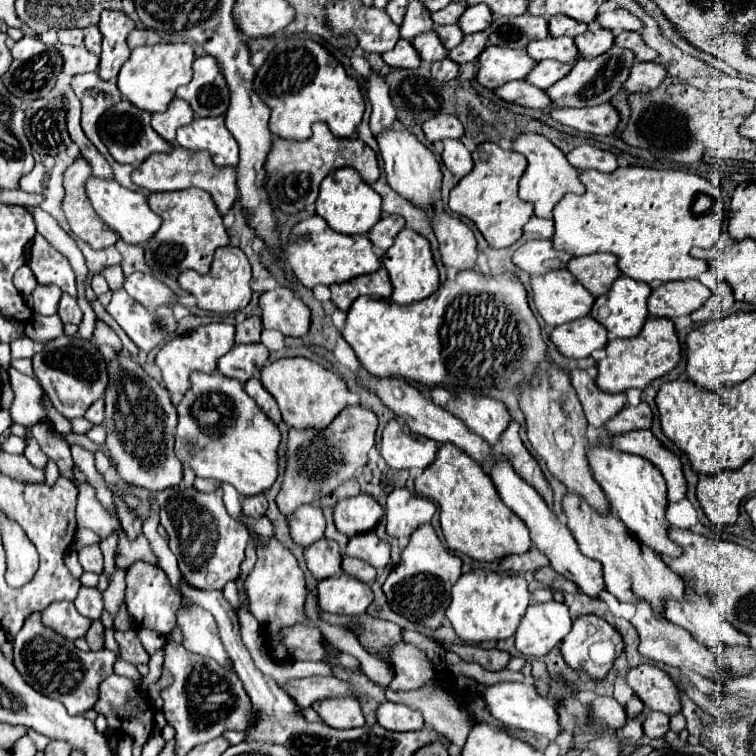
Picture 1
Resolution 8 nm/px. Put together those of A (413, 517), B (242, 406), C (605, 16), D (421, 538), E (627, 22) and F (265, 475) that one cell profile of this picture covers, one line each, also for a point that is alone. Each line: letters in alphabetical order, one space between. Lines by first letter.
A
B F
C E
D

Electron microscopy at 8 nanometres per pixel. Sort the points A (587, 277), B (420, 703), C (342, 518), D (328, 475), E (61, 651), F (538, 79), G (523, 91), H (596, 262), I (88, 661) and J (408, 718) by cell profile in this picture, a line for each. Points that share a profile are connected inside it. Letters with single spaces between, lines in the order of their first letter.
A H
B
C
D
E I
F
G
J

